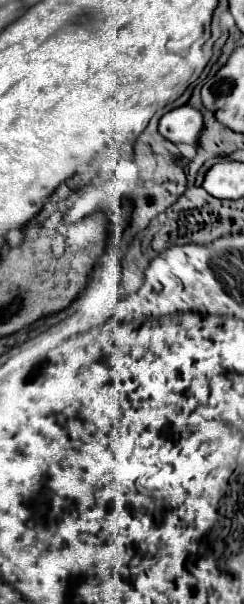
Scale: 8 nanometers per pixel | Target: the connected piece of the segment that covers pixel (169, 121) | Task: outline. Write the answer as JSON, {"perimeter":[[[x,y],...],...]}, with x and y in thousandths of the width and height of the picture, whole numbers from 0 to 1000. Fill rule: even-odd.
{"perimeter":[[[787,174],[697,180],[664,190],[648,217],[705,237],[803,237],[828,214],[828,187]]]}

